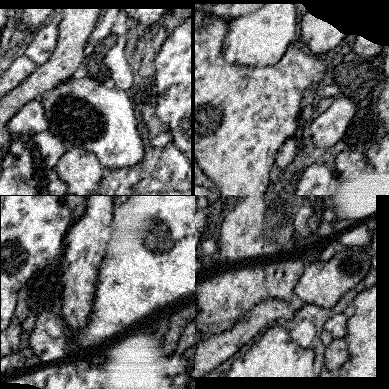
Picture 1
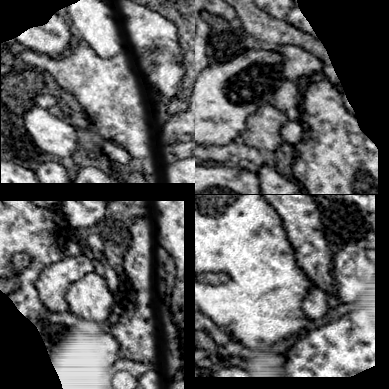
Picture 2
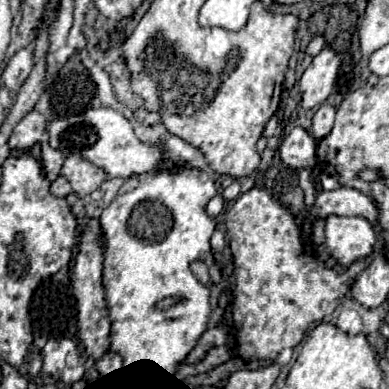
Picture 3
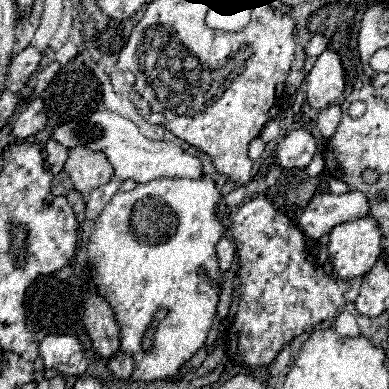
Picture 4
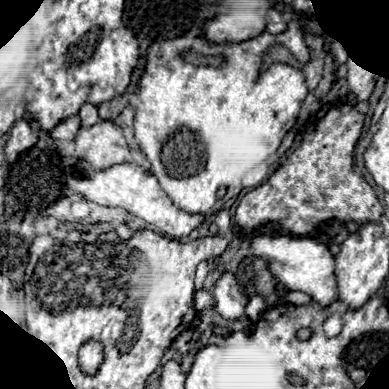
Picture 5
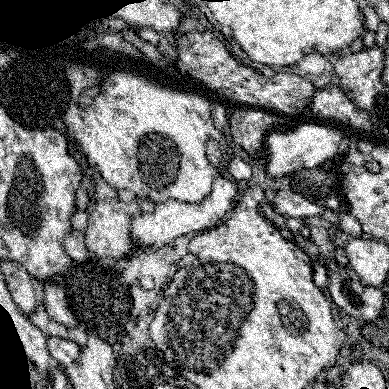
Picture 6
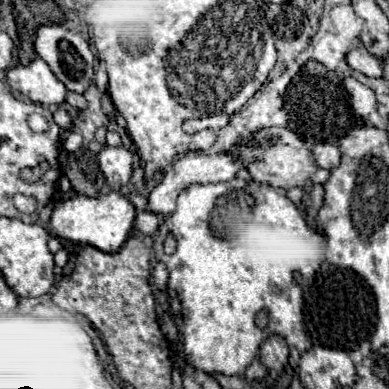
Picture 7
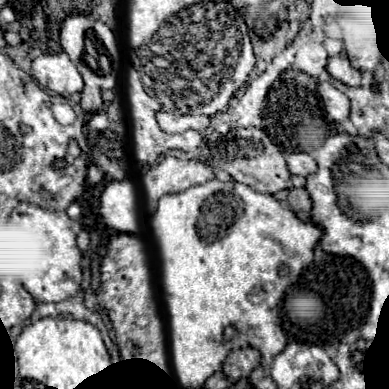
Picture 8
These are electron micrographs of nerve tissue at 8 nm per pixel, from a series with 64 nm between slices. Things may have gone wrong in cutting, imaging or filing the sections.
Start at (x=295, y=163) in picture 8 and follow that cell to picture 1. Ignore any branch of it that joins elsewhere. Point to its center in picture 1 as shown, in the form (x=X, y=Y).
(x=49, y=148)

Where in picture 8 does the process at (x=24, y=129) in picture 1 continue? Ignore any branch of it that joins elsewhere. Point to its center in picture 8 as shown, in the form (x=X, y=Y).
(x=338, y=108)

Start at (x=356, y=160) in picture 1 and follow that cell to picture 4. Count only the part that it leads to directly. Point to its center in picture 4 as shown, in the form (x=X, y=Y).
(x=327, y=122)

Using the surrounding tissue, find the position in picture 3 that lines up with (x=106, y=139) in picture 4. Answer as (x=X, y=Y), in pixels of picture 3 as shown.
(x=103, y=142)

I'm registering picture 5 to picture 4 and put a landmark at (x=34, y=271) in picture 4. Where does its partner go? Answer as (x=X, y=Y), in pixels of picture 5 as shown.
(x=122, y=22)

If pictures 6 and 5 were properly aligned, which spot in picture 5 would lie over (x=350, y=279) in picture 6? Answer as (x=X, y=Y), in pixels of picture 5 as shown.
(x=185, y=368)

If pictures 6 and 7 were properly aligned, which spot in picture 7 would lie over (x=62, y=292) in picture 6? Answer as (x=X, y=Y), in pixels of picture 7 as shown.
(x=356, y=114)

